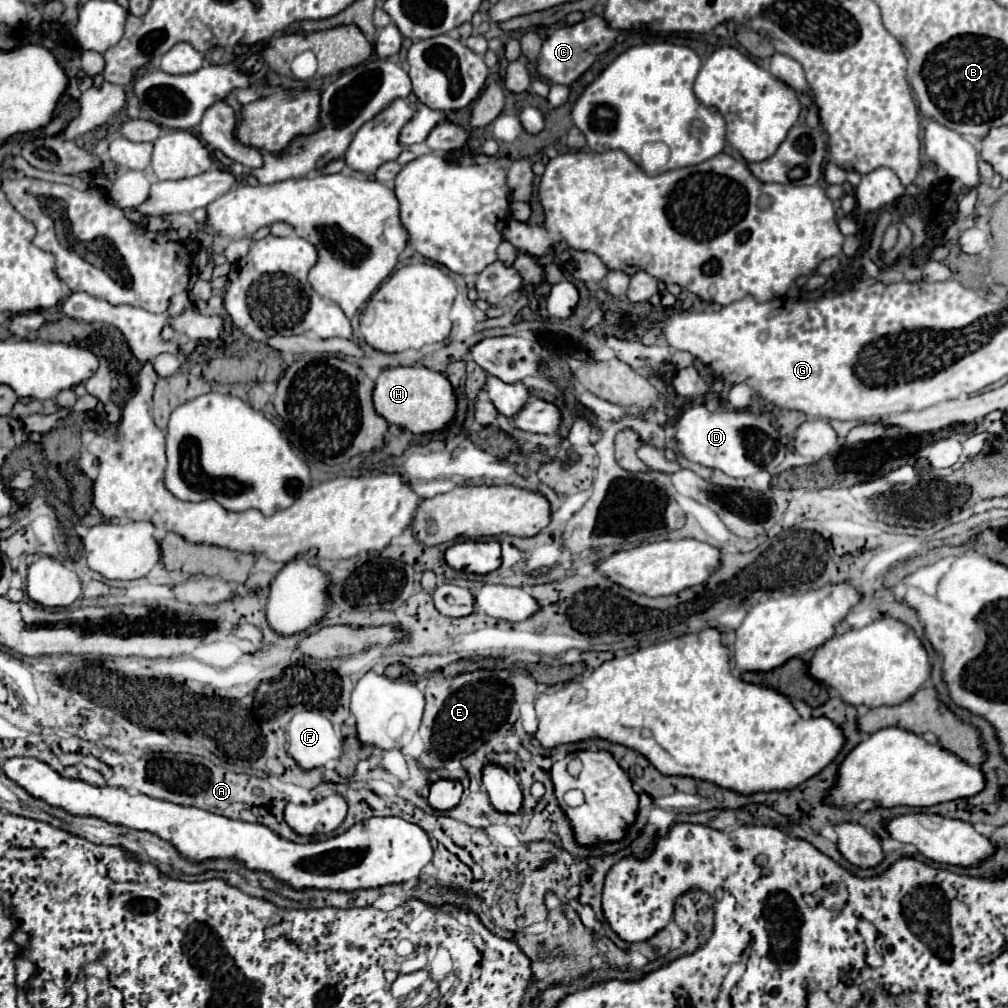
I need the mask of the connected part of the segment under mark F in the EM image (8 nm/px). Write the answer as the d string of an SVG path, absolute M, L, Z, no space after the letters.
M304 709L286 727L288 755L302 769L316 769L342 755L342 737L320 711Z

